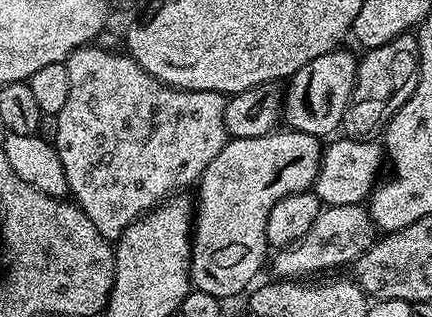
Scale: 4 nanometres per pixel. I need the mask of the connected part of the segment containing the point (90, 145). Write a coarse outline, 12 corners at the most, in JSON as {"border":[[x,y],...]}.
{"border":[[70,54],[52,144],[117,239],[220,155],[227,94]]}

